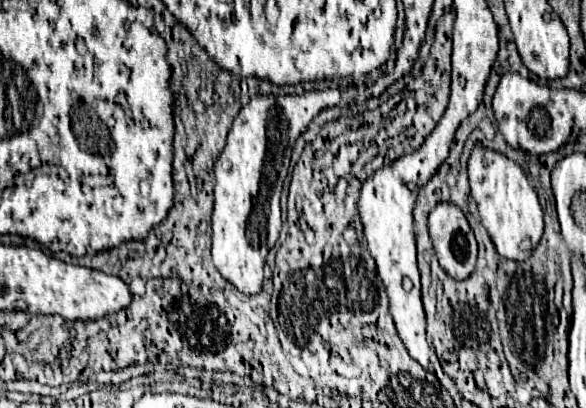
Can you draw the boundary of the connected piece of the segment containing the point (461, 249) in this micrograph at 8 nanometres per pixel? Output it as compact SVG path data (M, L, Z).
M438 203L430 211L428 229L430 229L430 239L432 239L434 253L438 257L440 267L456 281L470 277L470 273L474 271L474 265L476 265L476 239L474 239L474 233L470 229L464 213L460 211L460 207L454 203Z

